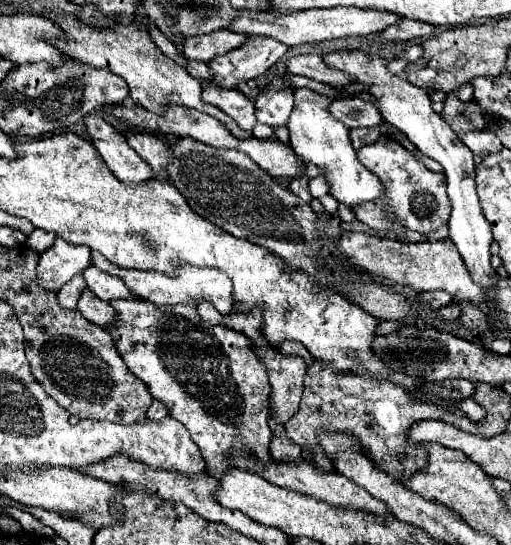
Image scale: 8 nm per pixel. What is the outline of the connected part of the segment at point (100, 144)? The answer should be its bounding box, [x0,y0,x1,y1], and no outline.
[85,115,153,183]

